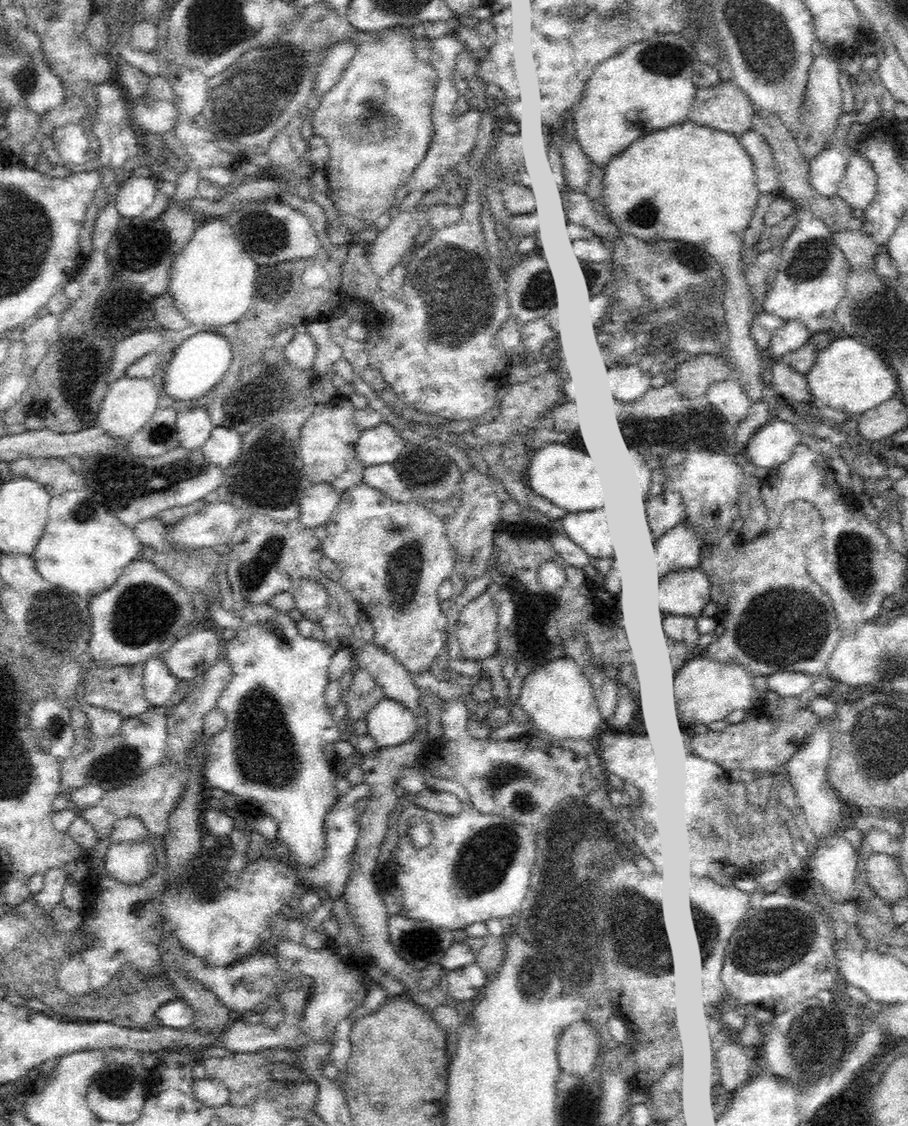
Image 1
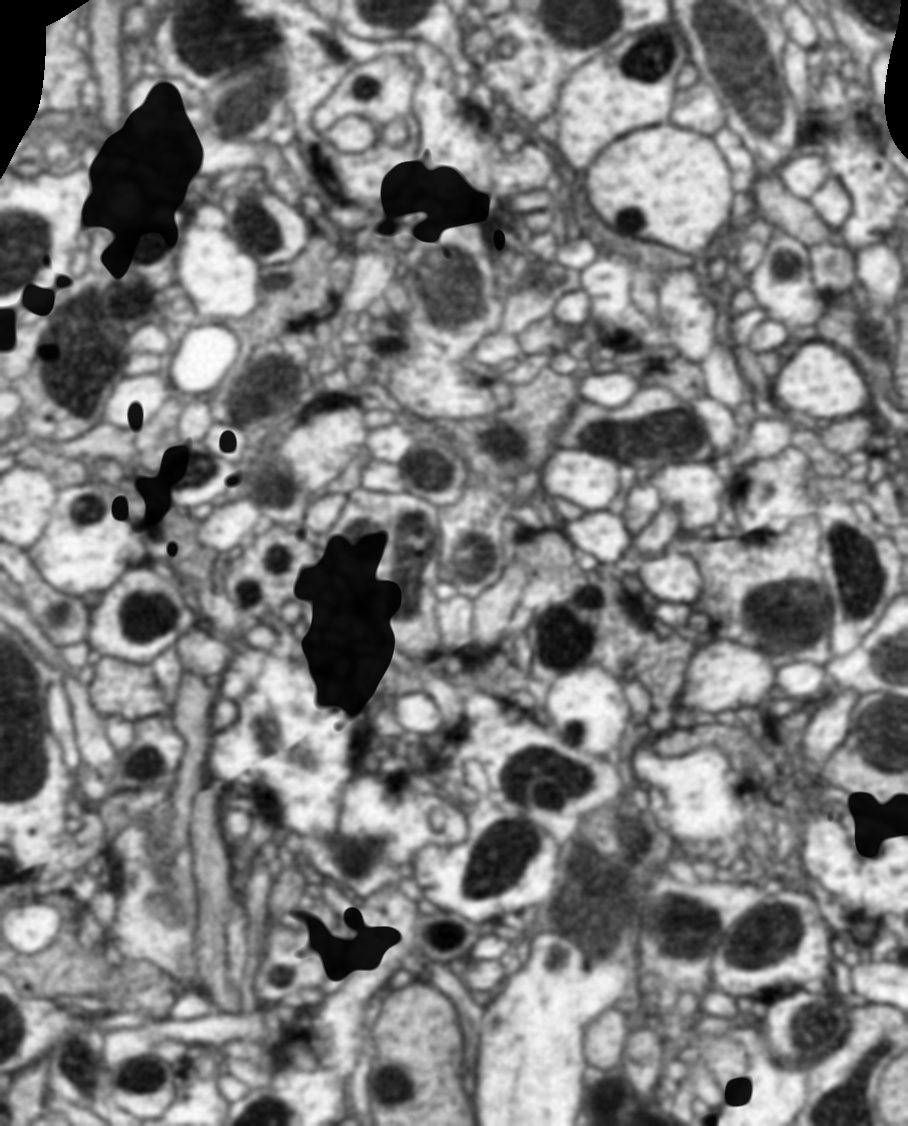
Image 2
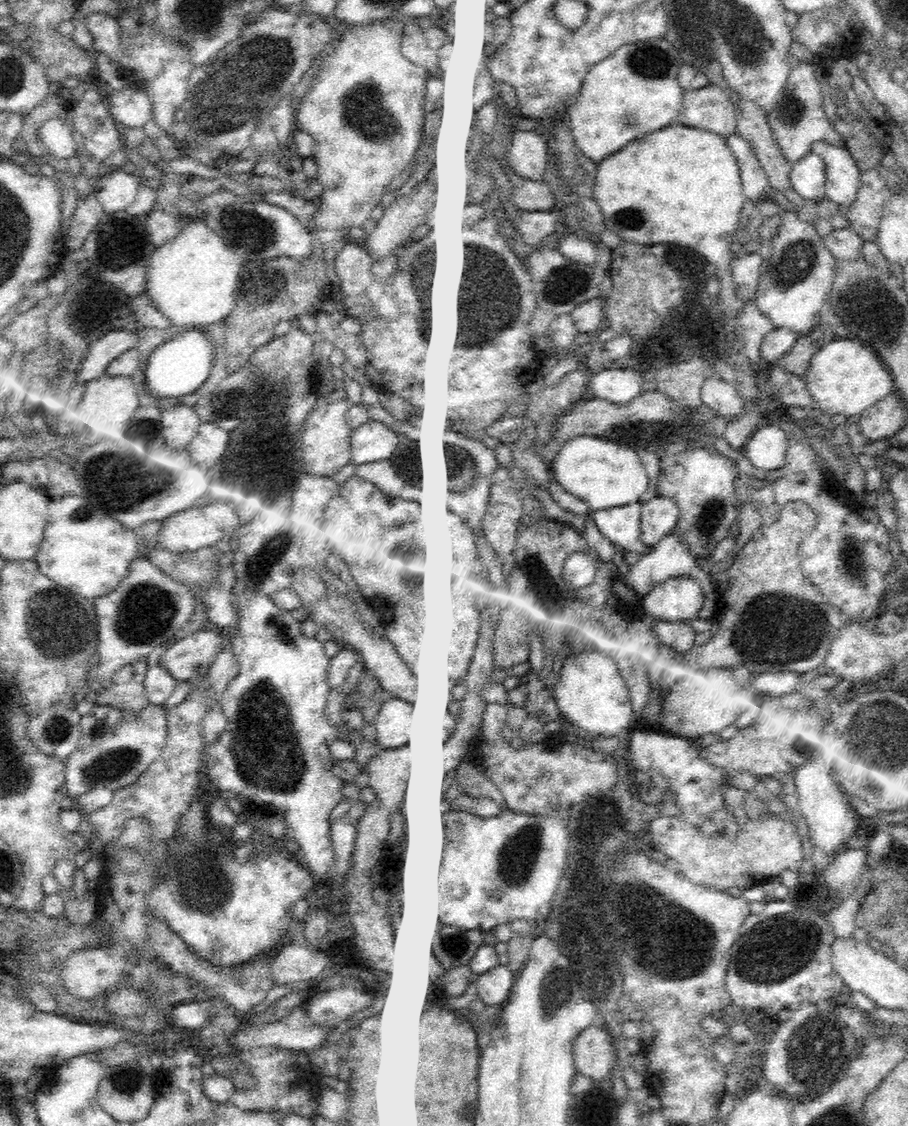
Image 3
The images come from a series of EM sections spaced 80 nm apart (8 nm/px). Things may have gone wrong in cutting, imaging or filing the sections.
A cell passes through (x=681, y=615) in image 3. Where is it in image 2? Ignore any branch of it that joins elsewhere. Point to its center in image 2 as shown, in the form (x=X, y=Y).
(x=671, y=576)

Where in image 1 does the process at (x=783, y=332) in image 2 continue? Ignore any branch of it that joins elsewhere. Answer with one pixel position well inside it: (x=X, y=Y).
(x=791, y=336)

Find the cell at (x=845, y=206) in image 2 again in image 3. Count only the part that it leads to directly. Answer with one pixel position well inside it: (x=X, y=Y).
(x=843, y=176)

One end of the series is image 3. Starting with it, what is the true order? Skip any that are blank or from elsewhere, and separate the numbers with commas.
3, 1, 2

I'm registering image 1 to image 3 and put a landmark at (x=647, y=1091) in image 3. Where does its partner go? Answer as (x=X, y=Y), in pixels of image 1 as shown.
(x=627, y=1090)

